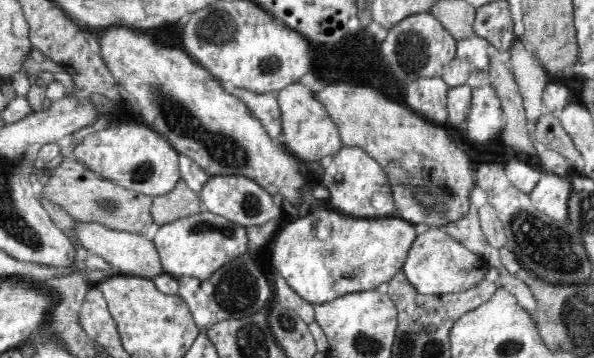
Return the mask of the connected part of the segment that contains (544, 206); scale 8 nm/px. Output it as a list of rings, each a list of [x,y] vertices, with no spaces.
[[[550,172],[541,173],[539,182],[530,192],[535,208],[545,215],[561,221],[568,221],[568,198],[571,183],[568,176],[559,176]]]

